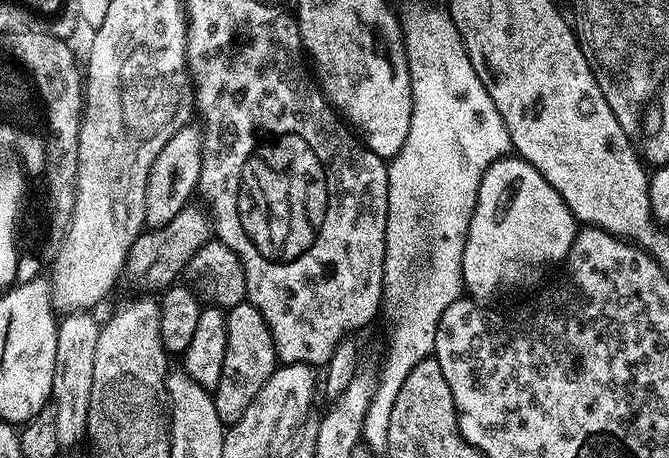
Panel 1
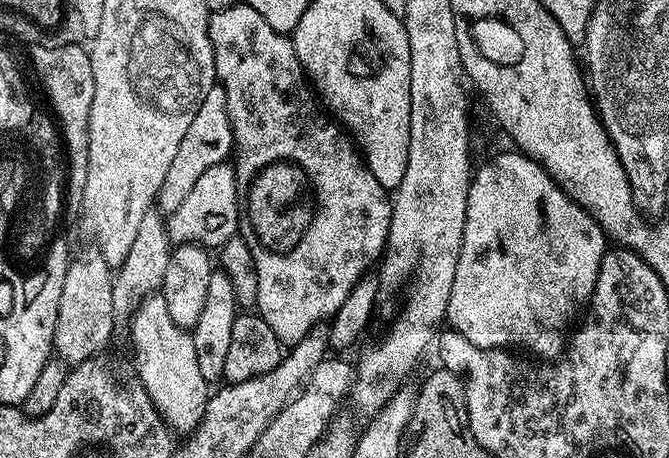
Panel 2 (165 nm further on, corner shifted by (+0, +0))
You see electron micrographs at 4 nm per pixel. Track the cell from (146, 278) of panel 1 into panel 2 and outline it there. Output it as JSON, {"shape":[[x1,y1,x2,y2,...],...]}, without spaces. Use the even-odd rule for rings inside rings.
{"shape":[[225,162,210,166,210,170,198,178,198,183,190,190,189,197,182,201,182,206,167,217,168,238,173,245,198,244,207,250,223,248,230,238,234,238,242,228,242,193,236,184,236,169]]}

